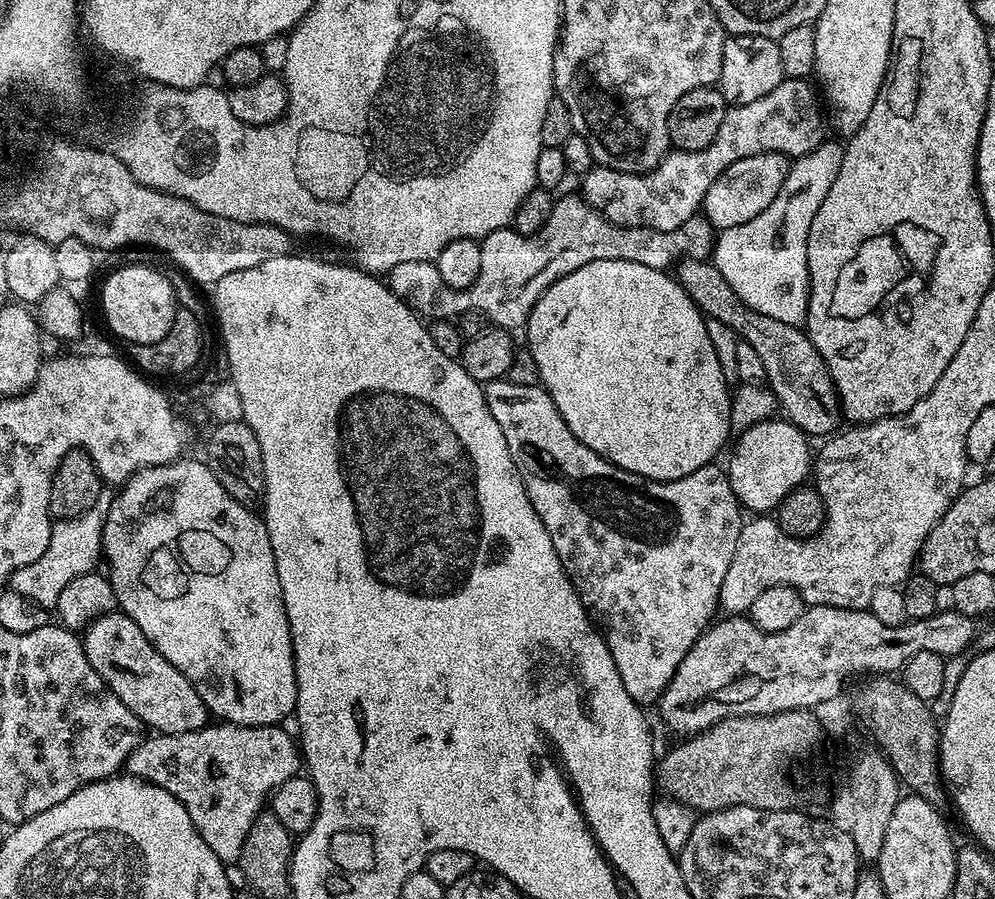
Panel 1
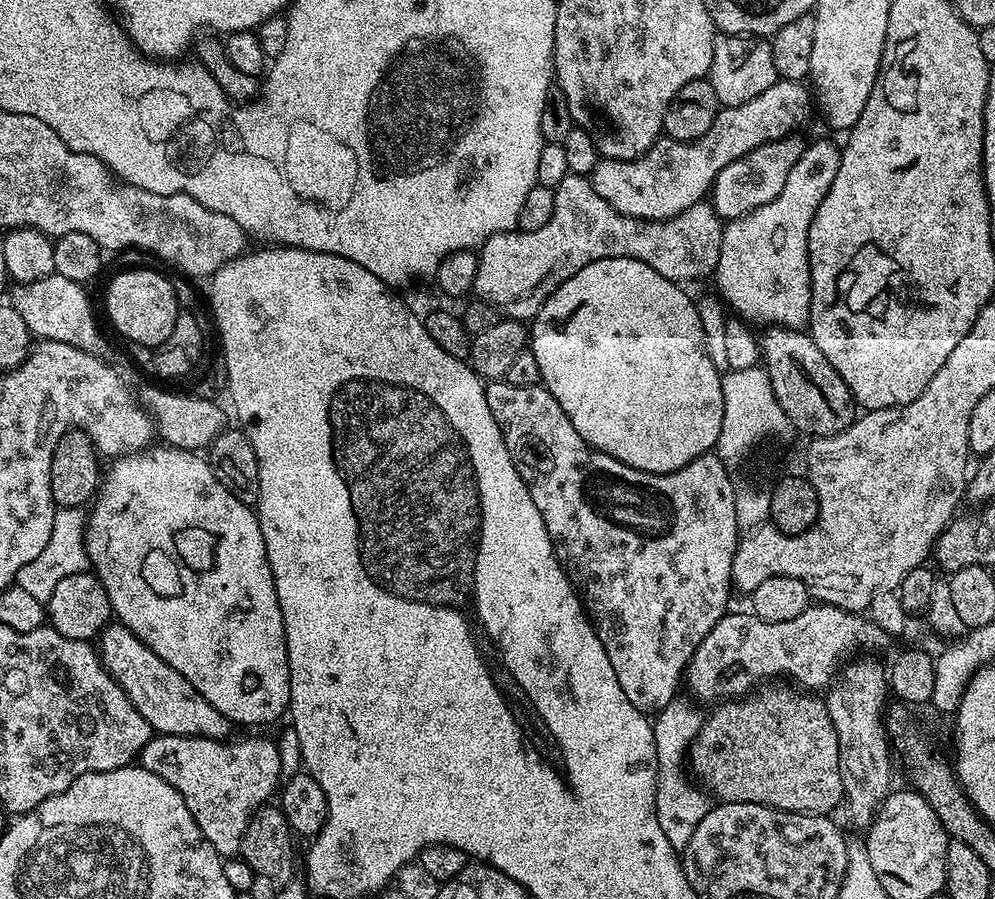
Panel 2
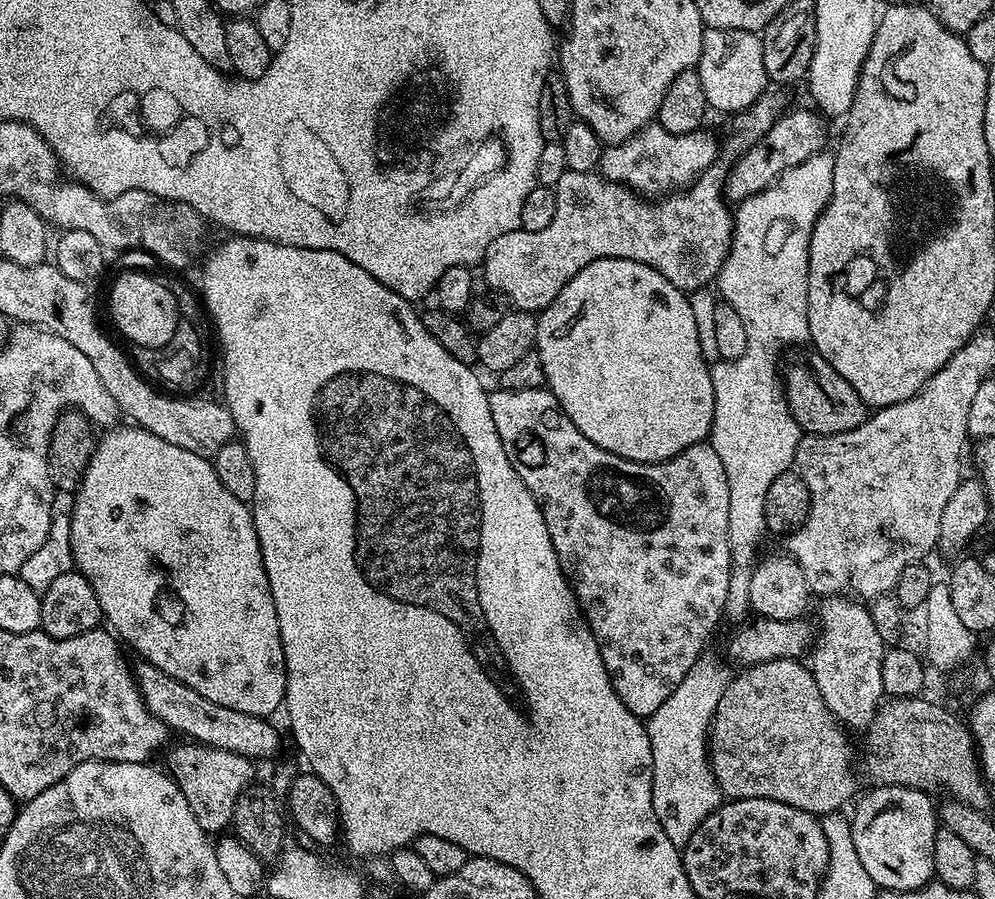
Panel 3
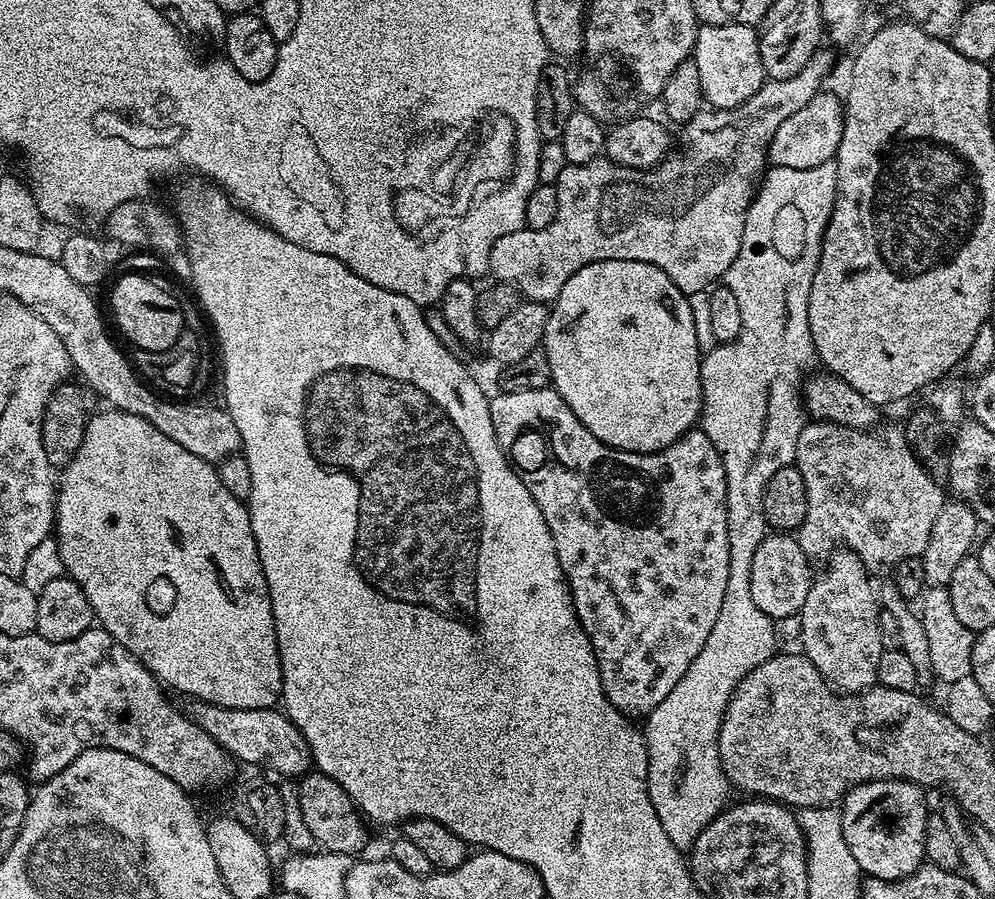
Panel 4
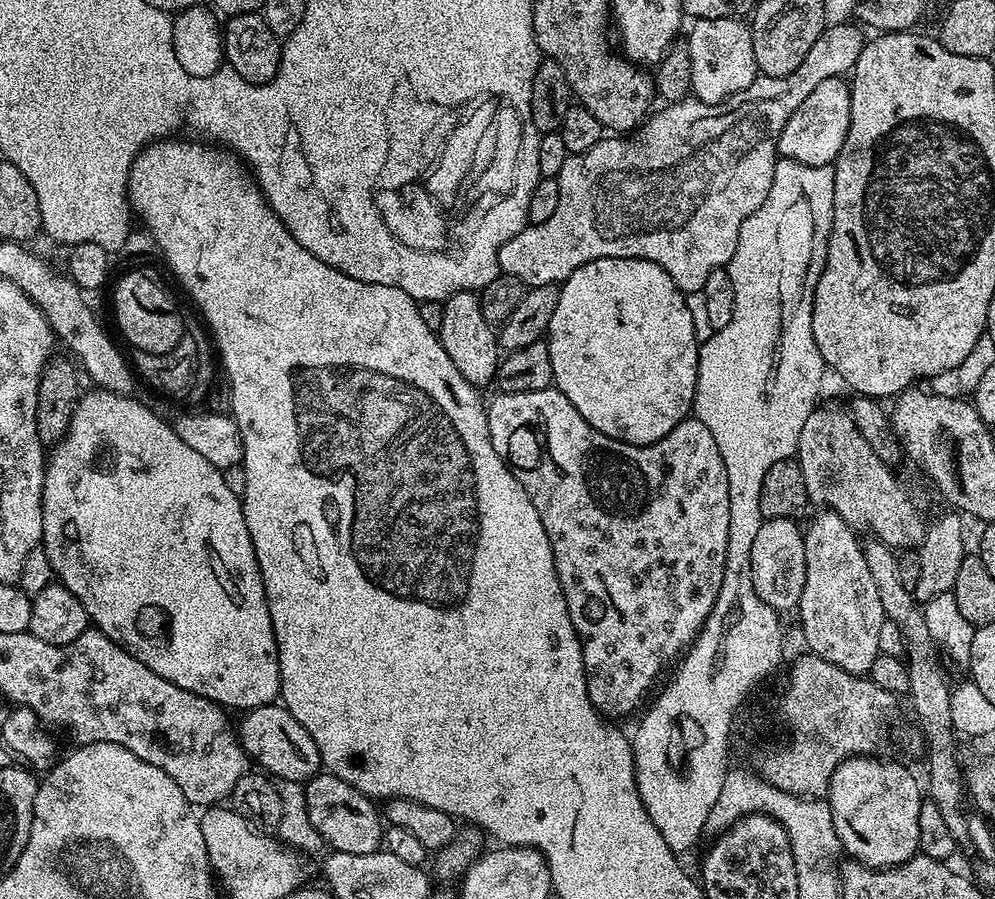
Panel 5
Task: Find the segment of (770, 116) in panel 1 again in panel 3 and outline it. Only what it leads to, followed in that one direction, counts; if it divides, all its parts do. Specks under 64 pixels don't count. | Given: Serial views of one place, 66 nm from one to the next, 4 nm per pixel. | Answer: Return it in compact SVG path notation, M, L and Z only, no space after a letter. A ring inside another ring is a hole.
M658 122L647 124L629 140L607 145L600 159L599 173L605 180L613 180L631 188L645 198L663 198L687 189L711 164L718 160L718 140L707 130L690 134L670 134Z

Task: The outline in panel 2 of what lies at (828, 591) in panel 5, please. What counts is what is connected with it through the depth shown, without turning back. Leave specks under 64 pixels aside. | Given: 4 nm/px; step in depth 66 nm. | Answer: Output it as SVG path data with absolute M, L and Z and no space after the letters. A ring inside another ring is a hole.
M853 659L841 667L827 689L826 703L830 722L834 722L834 730L838 734L838 770L846 808L848 804L848 820L854 827L860 828L856 830L866 830L872 825L880 803L893 791L894 784L890 740L882 719L890 700L888 673L883 663L880 665L876 660L860 659Z

